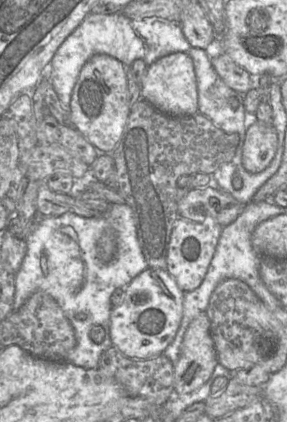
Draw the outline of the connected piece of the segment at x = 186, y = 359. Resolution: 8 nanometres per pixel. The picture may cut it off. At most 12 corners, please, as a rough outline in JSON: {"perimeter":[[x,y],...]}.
{"perimeter":[[205,311],[185,331],[177,395],[199,389],[218,362]]}

